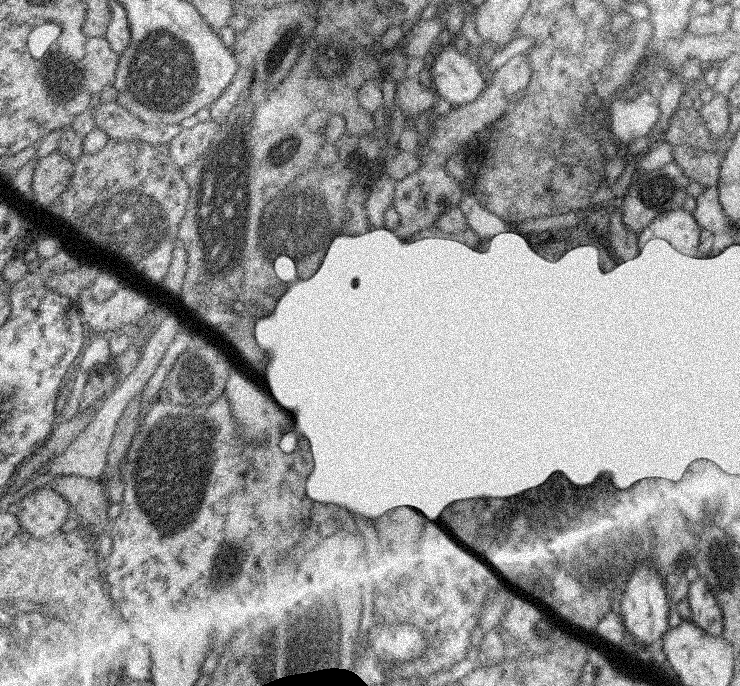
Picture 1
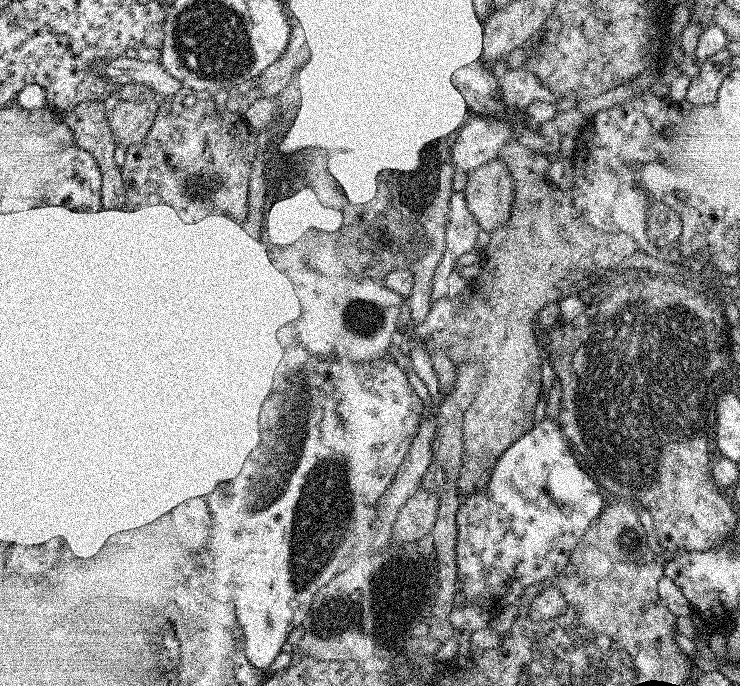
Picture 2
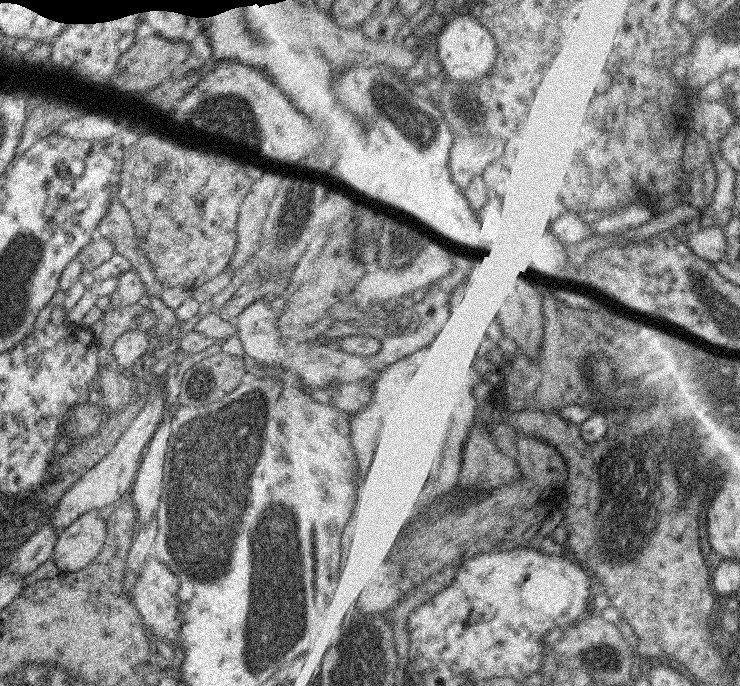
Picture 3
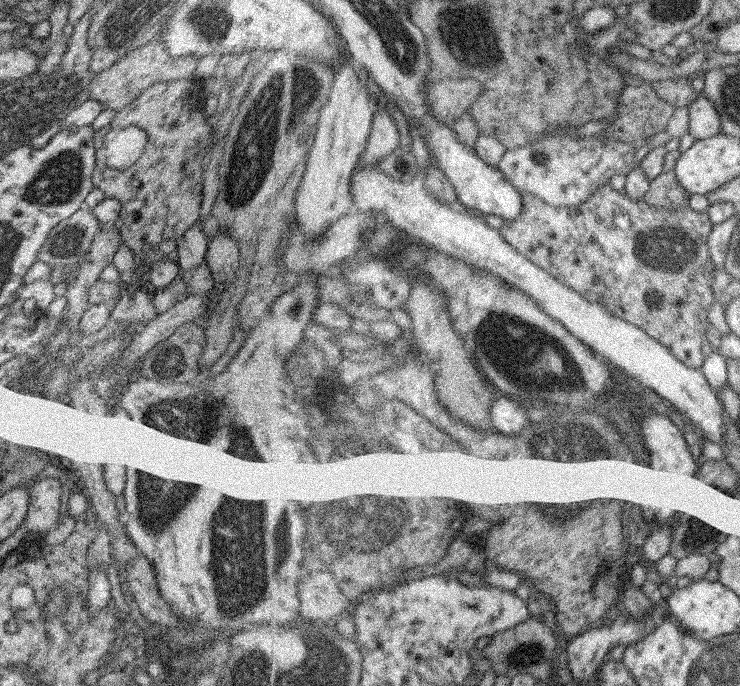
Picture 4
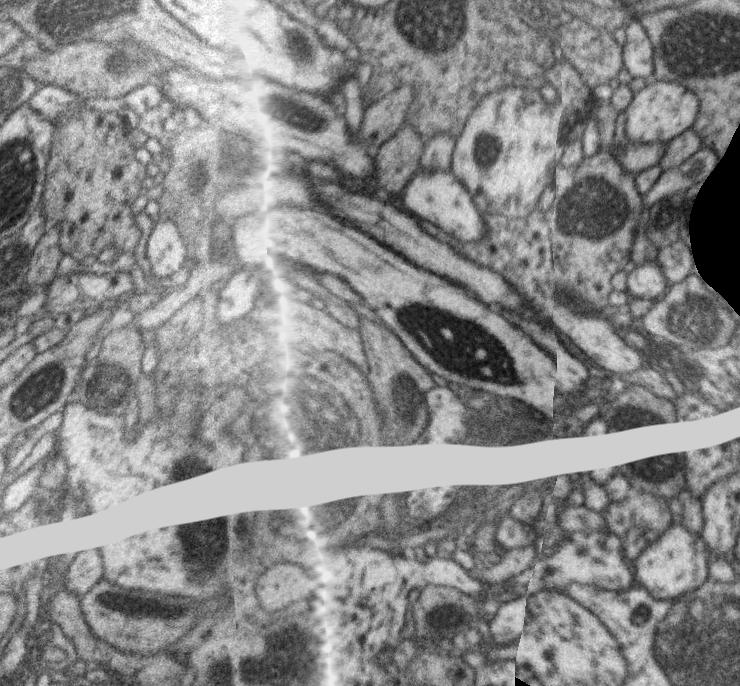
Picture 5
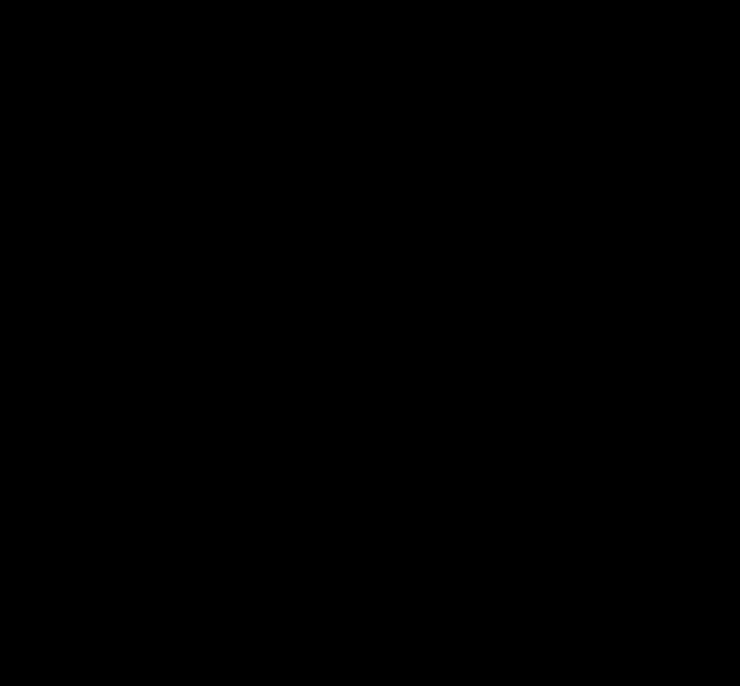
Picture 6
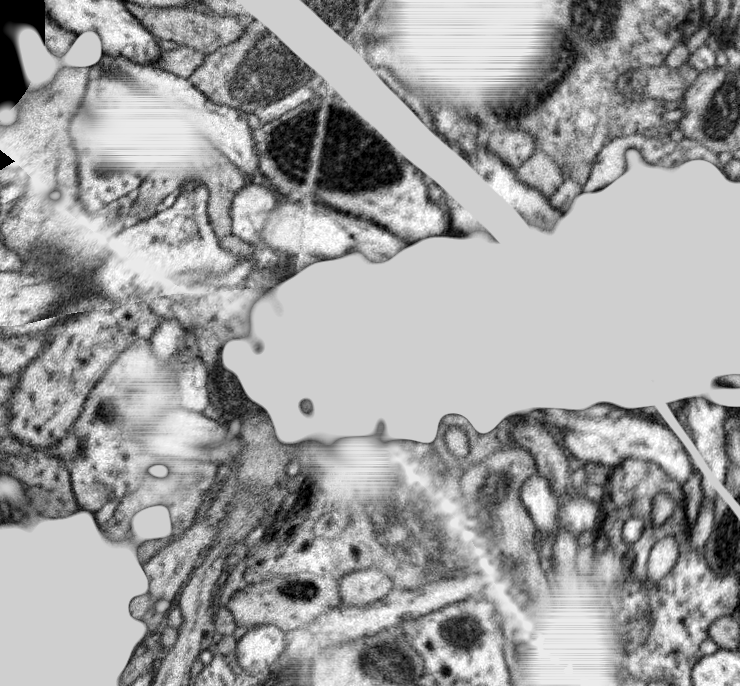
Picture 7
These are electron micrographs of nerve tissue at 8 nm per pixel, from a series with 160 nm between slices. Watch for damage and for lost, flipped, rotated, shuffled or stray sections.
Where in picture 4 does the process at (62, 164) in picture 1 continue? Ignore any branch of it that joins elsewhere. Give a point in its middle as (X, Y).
(122, 82)

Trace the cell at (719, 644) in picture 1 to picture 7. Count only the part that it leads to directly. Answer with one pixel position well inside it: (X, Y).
(725, 682)

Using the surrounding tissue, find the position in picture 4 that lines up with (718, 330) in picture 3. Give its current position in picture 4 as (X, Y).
(639, 256)

